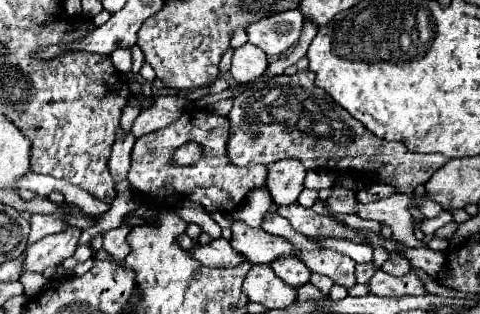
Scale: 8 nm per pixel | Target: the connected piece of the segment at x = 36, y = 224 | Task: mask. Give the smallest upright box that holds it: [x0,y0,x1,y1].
[28,212,68,246]

